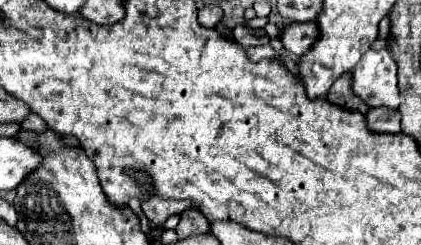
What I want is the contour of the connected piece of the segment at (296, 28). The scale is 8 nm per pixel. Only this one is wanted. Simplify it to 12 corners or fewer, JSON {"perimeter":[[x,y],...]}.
{"perimeter":[[295,22],[283,30],[287,52],[303,56],[313,48],[315,22]]}

